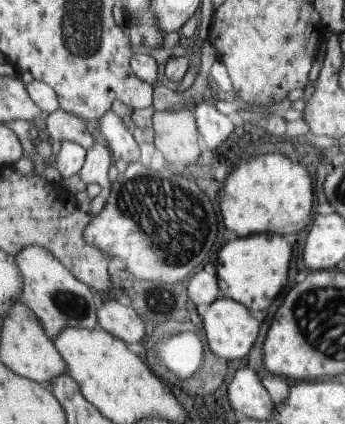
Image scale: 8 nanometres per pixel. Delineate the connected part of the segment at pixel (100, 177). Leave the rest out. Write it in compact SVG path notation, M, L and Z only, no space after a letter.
M98 138L92 149L87 148L84 165L80 169L80 177L84 183L98 183L102 187L110 187L108 171L114 163L112 152L108 149L104 139Z

